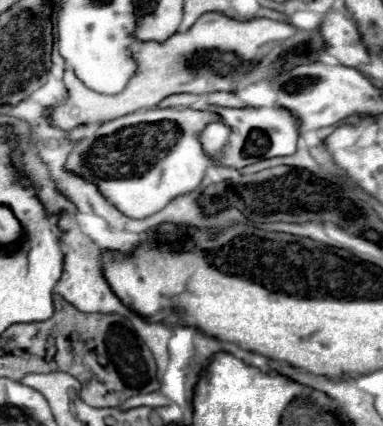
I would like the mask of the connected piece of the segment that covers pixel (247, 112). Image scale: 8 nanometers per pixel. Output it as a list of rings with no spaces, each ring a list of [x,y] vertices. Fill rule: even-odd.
[[[271,106],[271,108],[215,108],[215,110],[217,110],[217,112],[219,112],[219,114],[221,114],[221,118],[223,118],[223,120],[221,120],[221,122],[213,122],[213,124],[209,124],[209,126],[205,126],[205,130],[203,130],[203,132],[201,132],[201,136],[199,136],[199,138],[201,138],[201,142],[203,142],[203,146],[205,146],[205,152],[207,152],[207,154],[209,154],[209,156],[211,156],[211,158],[217,158],[217,160],[219,160],[219,164],[223,164],[223,166],[231,166],[231,168],[243,168],[243,166],[249,166],[249,164],[253,164],[253,162],[257,162],[257,160],[263,160],[263,158],[275,158],[275,156],[289,156],[289,154],[295,154],[295,150],[297,150],[297,140],[299,140],[299,118],[297,118],[297,116],[295,116],[295,114],[293,114],[293,112],[291,112],[291,110],[287,110],[287,108],[283,108],[283,106]],[[253,130],[261,130],[261,132],[265,132],[265,134],[267,134],[267,136],[269,136],[269,148],[255,148],[255,150],[253,150],[253,148],[251,148],[251,136],[249,136],[249,132],[253,132]]]

